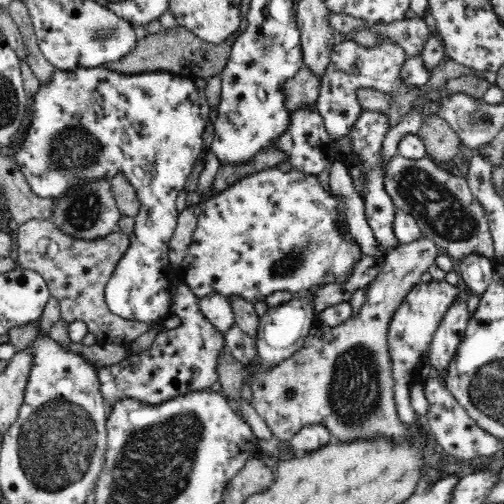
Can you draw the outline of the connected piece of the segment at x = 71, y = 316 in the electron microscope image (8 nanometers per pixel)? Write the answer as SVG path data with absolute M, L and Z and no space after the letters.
M30 220L20 225L14 233L16 251L15 262L20 269L36 272L46 283L49 293L59 300L60 318L67 323L81 320L88 325L88 332L92 332L99 342L125 345L142 336L150 330L150 324L139 320L126 320L114 314L105 301L105 289L116 271L116 264L124 257L130 245L130 236L115 230L108 236L96 240L79 240L60 231L50 220Z

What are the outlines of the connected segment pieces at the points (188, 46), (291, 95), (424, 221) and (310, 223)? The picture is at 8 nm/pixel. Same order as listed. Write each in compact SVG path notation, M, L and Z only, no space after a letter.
M178 25L176 28L159 31L139 39L137 45L124 58L112 63L106 63L104 67L109 71L127 75L164 71L193 80L204 78L204 80L208 81L212 76L221 74L223 68L228 64L230 52L229 41L223 44L212 44Z
M306 67L297 70L295 75L283 84L287 111L294 112L300 108L306 108L306 104L314 104L317 101L320 87L320 78L311 70Z
M393 152L384 166L384 189L396 209L411 214L423 237L435 242L450 258L461 259L470 254L493 259L495 243L482 203L472 195L468 181L428 156L410 159Z
M278 167L264 169L260 172L252 173L237 180L232 186L219 192L217 195L210 196L202 204L203 212L198 218L198 225L192 238L192 243L188 247L186 257L181 262L178 269L180 278L190 287L190 291L199 299L202 297L218 293L224 295L228 300L230 297L242 297L246 301L264 301L267 296L279 291L290 291L290 293L303 294L314 289L316 286L324 286L331 283L346 283L347 279L353 274L354 266L363 258L359 245L354 242L350 235L349 228L345 228L339 220L338 199L326 190L318 181L316 175L309 175L305 172L290 170L283 172Z

